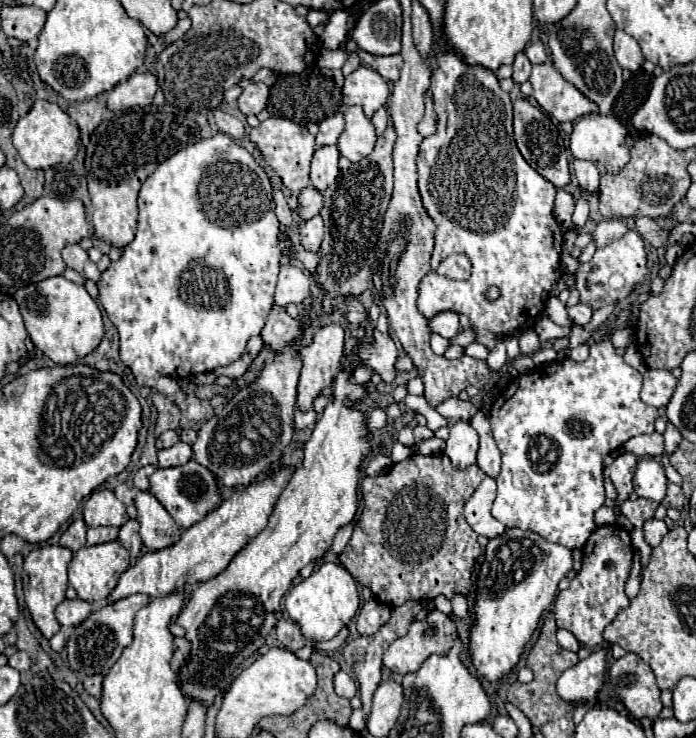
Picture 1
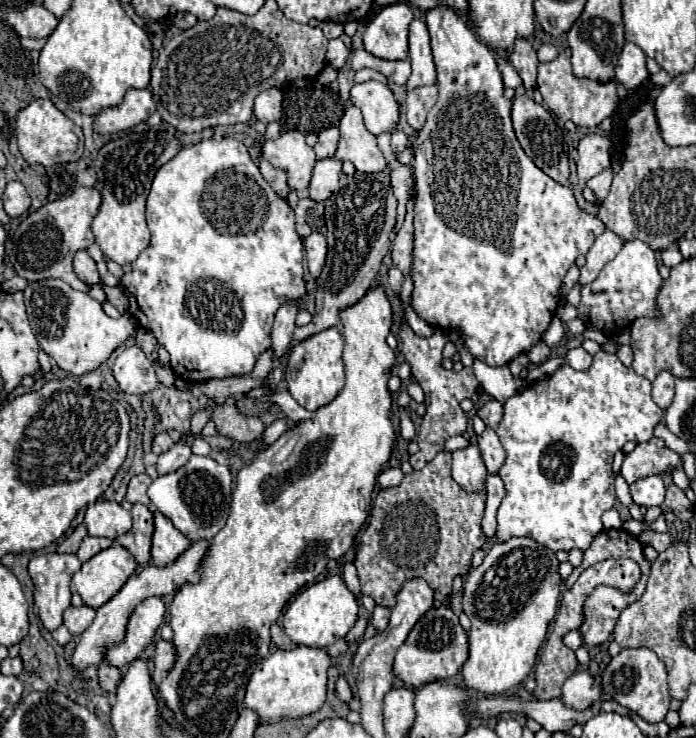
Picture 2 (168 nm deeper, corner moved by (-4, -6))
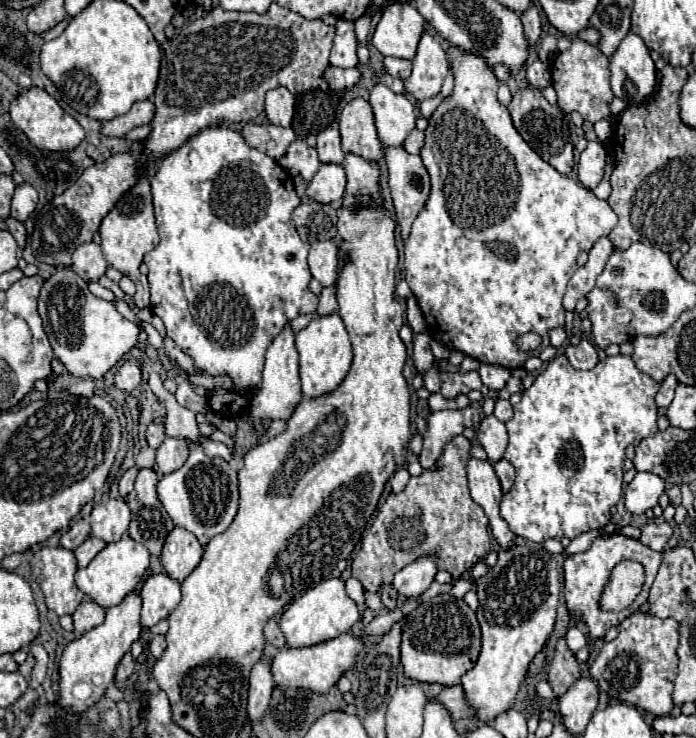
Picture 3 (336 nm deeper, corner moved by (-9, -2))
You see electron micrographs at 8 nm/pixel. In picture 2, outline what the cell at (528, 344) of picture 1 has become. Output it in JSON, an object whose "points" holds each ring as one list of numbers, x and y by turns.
{"points":[[541,340,535,346,531,346,531,350,527,352,527,358,529,358,531,364,541,364,543,360,549,358,549,354,551,354,551,348]]}

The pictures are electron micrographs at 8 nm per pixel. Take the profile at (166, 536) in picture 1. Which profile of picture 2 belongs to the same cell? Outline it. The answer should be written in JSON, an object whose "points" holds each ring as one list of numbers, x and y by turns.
{"points":[[161,512,153,514,153,544,151,544,151,558,157,566,171,564,181,552,185,552,191,542,173,526,173,522,163,516]]}

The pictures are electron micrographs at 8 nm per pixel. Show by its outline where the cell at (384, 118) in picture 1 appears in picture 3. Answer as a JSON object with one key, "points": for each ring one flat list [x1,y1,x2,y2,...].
{"points":[[388,148,386,162,396,220,402,228,402,238,406,238,412,222,430,196,430,176,422,164,422,158,408,154,404,148]]}

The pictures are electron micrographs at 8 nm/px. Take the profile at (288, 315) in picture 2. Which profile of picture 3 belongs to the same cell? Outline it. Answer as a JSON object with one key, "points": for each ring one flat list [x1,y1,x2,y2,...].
{"points":[[286,324,286,328,274,338,270,348,266,350,266,362,262,370,262,384,256,392,256,396,250,402,250,414,260,420,288,420,296,406,302,400,300,390,300,378,298,378,298,352,294,348,294,332]]}

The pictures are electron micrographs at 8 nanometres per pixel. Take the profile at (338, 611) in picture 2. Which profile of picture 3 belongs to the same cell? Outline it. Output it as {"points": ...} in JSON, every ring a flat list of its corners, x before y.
{"points":[[330,578,304,592,298,600,294,600,288,606,288,610,282,614,278,626,290,648,306,648,306,646,328,642,340,636,342,632,348,632,358,620,360,620,358,608,354,600,348,598,344,590,344,582,340,578]]}

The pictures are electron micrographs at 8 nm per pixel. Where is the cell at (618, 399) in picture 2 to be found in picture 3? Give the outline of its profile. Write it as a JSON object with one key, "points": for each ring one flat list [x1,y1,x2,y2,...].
{"points":[[556,356,554,360,548,362,546,370,540,372,534,380,534,384,522,392,522,400,520,404,514,406,514,416,512,420,506,422,506,430,508,430,508,436,510,436,510,442,508,442,508,448,506,448,506,454,504,458,510,460,516,468,516,482,514,486,504,494,502,498,502,504,500,504,500,516,510,524,510,530,516,534,516,536,522,536,526,540,532,540,532,542,538,542,542,544,544,540,548,538,570,538,574,540,576,536,584,534,584,532,590,532,590,530,598,530,598,528,604,528,606,522,610,520,610,508,618,504,618,500,622,498,622,466,624,466,624,450,626,446,638,446,642,438,646,436,654,436,658,432,658,426,656,426,656,418,658,418,658,406,654,402,654,396,658,392,660,384,656,380,652,380,648,374,640,372,634,364,634,360,630,356,608,356,606,360,598,362,592,370,588,372,582,372,582,370,576,370,572,368,572,364,566,360,566,356]]}

